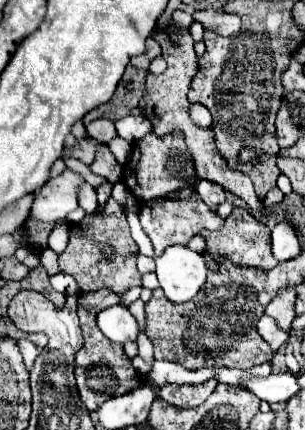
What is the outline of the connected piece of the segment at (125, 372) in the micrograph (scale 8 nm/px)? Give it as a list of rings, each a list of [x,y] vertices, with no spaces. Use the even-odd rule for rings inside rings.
[[[96,290],[96,292],[88,292],[88,294],[80,294],[80,298],[78,298],[78,316],[80,316],[80,326],[82,326],[84,346],[76,352],[76,386],[78,386],[80,400],[84,402],[84,406],[90,412],[98,410],[112,396],[126,394],[126,392],[142,386],[142,378],[132,368],[132,362],[124,354],[122,346],[108,340],[96,326],[96,314],[102,308],[108,308],[114,304],[118,304],[118,296],[112,290]]]

